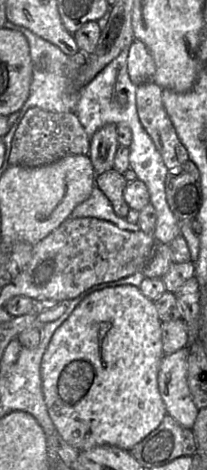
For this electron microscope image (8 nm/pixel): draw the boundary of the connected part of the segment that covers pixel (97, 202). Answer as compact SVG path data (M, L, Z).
M94 185L91 195L84 202L80 203L71 213L71 218L93 217L113 223L117 227L128 231L139 230L138 224L128 222L125 218L119 217L106 195Z

